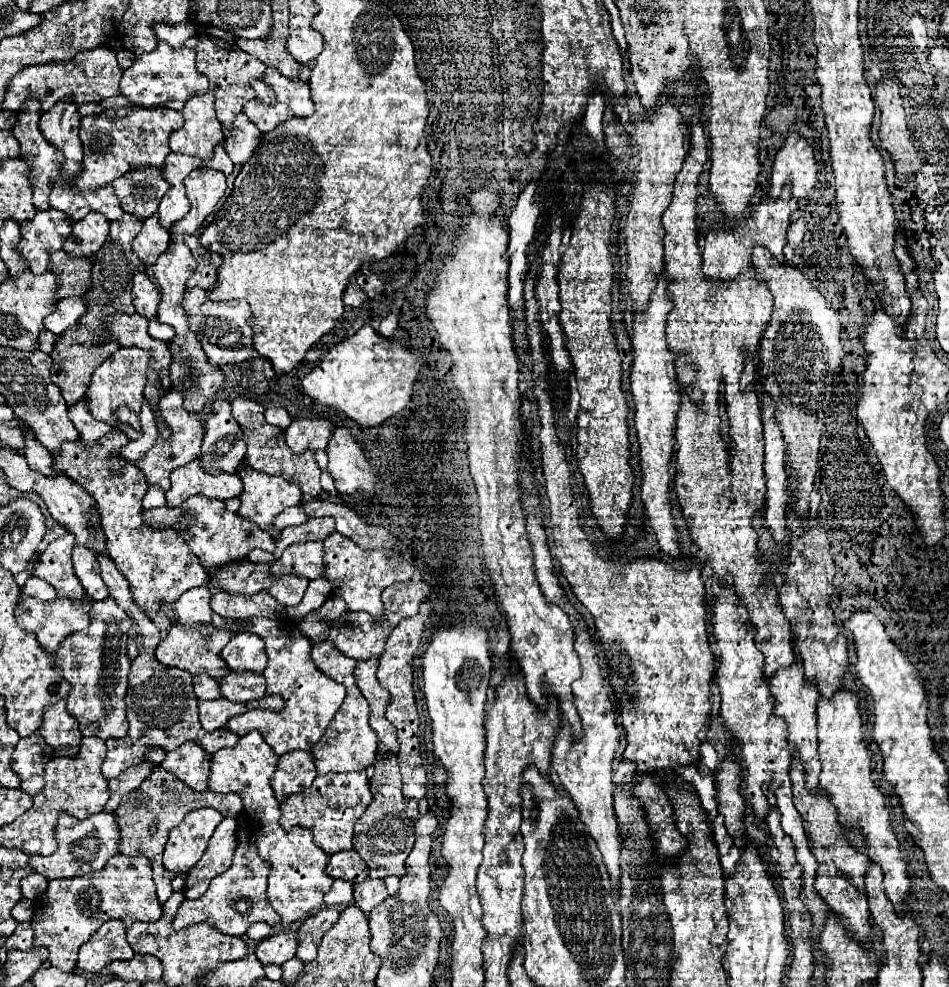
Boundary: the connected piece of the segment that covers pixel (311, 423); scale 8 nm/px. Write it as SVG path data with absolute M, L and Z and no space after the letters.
M295 418L291 426L285 430L285 442L295 452L317 452L327 446L327 440L333 432L333 424L325 418L309 420L309 418Z

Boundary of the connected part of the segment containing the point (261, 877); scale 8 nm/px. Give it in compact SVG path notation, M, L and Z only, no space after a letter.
M245 830L237 834L237 848L233 864L227 872L219 874L211 880L207 892L197 900L185 900L179 908L179 912L173 918L173 928L183 930L187 926L207 922L221 934L229 936L245 936L247 928L255 922L267 922L269 926L279 926L281 918L273 910L273 906L267 900L267 874L269 874L269 862L261 860L257 854L257 846L253 844L253 832Z

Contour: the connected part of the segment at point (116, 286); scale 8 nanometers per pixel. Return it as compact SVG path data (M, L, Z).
M123 214L119 220L111 222L109 238L105 240L103 248L95 254L95 260L93 260L91 288L85 294L87 312L77 322L77 328L69 328L69 332L63 332L61 336L57 336L55 348L49 354L53 358L51 380L53 380L53 384L59 386L61 396L65 398L67 406L75 404L77 400L81 400L85 396L93 370L99 364L103 364L103 360L107 360L119 348L119 344L115 340L107 340L103 346L97 346L97 338L105 336L107 318L113 316L113 312L125 312L125 314L135 312L135 308L131 304L131 280L133 280L135 272L145 270L145 264L131 250L131 240L139 232L141 232L141 220L133 214Z

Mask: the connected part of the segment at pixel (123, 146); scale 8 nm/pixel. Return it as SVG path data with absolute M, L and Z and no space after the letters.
M107 108L103 114L85 116L79 136L83 142L83 170L75 176L75 188L95 190L137 168L161 168L169 150L169 136L181 128L181 112L169 108Z

